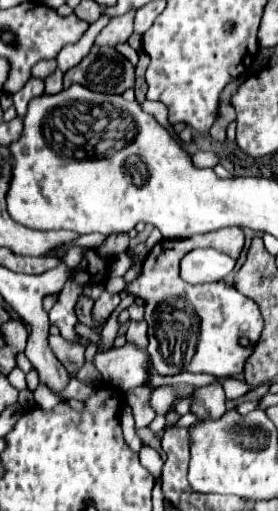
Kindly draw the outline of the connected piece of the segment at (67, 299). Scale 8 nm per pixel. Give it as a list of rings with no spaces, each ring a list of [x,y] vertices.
[[[69,277],[69,281],[67,281],[65,287],[63,287],[63,291],[59,293],[57,303],[55,303],[53,309],[49,311],[51,325],[57,325],[59,331],[61,331],[61,335],[63,335],[67,341],[75,341],[75,339],[77,339],[77,335],[75,335],[75,331],[73,331],[73,327],[75,327],[75,323],[77,323],[73,307],[75,307],[75,301],[77,301],[77,297],[79,297],[81,293],[83,293],[83,287],[77,285],[77,283],[73,281],[73,277]]]

